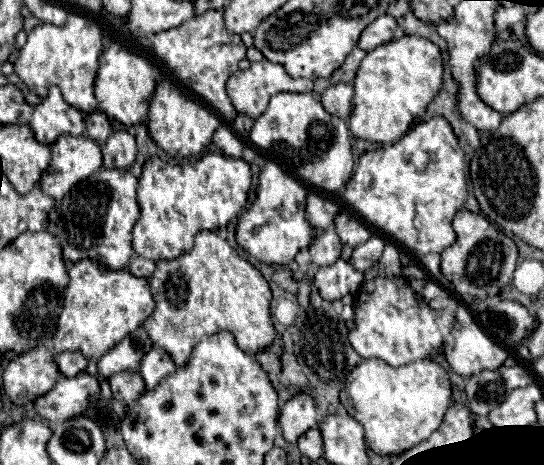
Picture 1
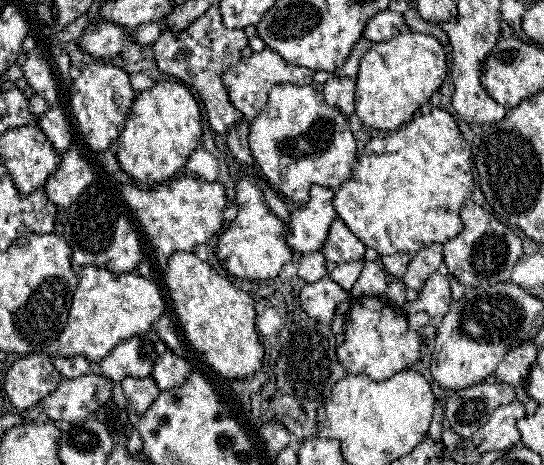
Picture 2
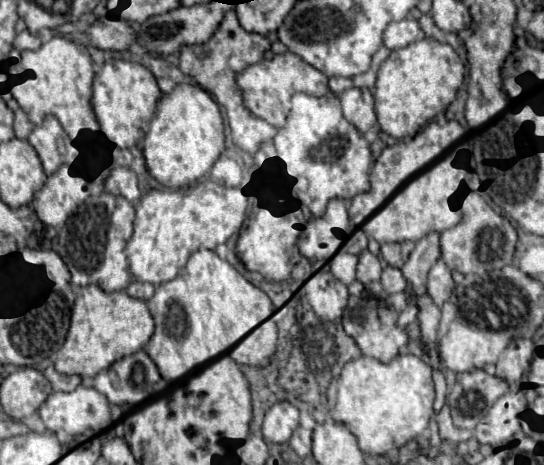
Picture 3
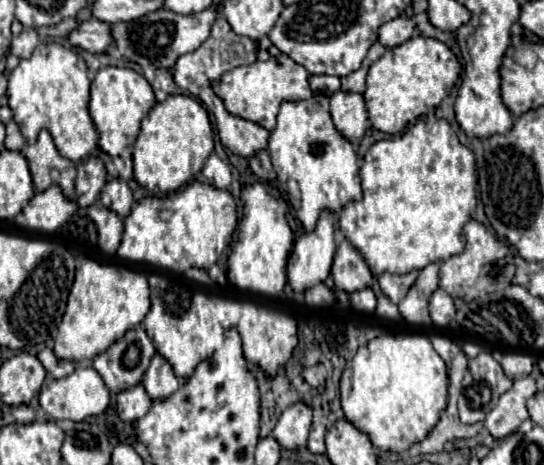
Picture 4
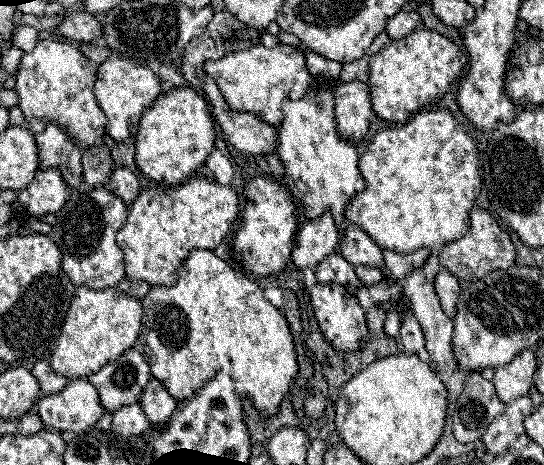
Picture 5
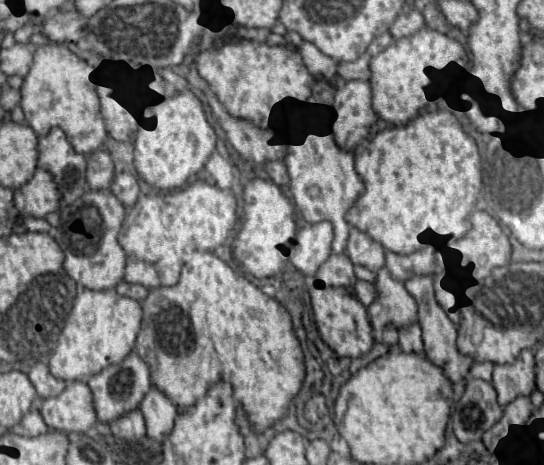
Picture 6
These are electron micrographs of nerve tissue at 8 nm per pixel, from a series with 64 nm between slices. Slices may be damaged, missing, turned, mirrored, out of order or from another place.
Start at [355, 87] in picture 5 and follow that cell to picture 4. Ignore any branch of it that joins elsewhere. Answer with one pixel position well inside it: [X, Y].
[349, 113]

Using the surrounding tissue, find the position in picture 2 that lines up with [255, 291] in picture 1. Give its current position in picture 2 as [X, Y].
[235, 308]

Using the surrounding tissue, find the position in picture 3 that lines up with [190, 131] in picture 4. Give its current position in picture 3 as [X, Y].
[200, 131]

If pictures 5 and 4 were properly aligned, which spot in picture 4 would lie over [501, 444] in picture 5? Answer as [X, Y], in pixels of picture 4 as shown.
[505, 428]

